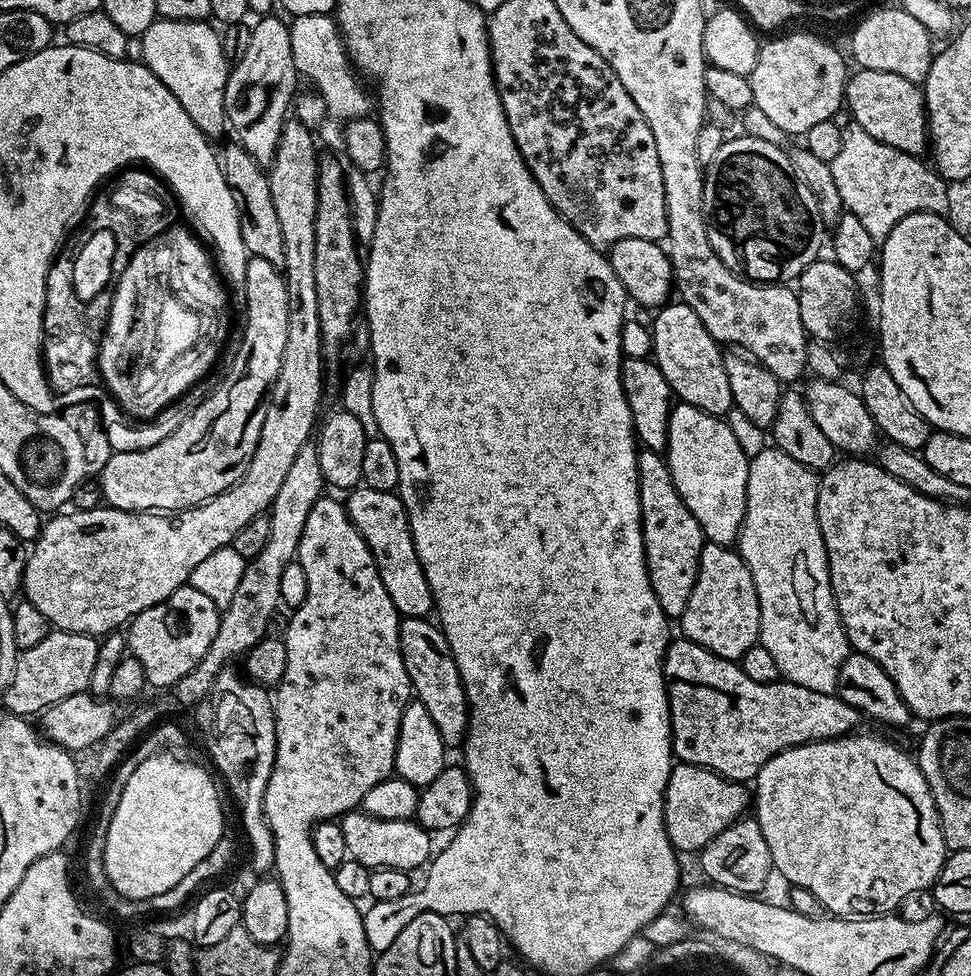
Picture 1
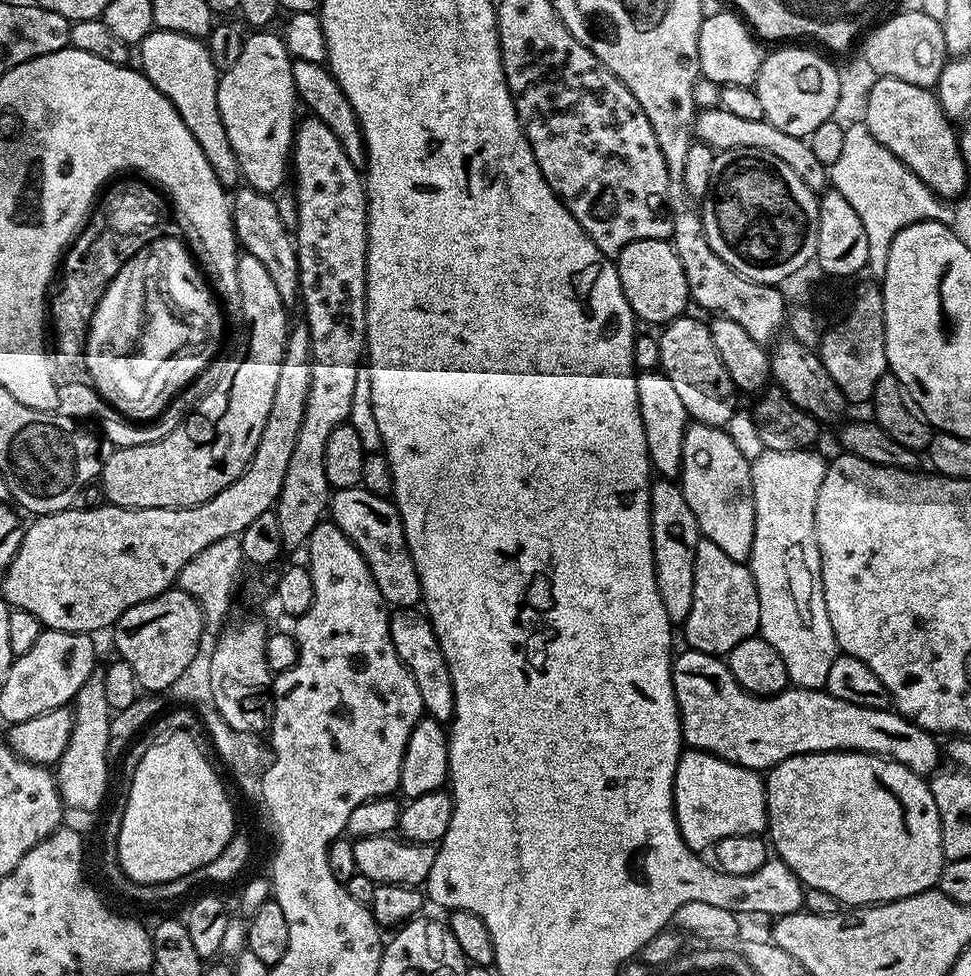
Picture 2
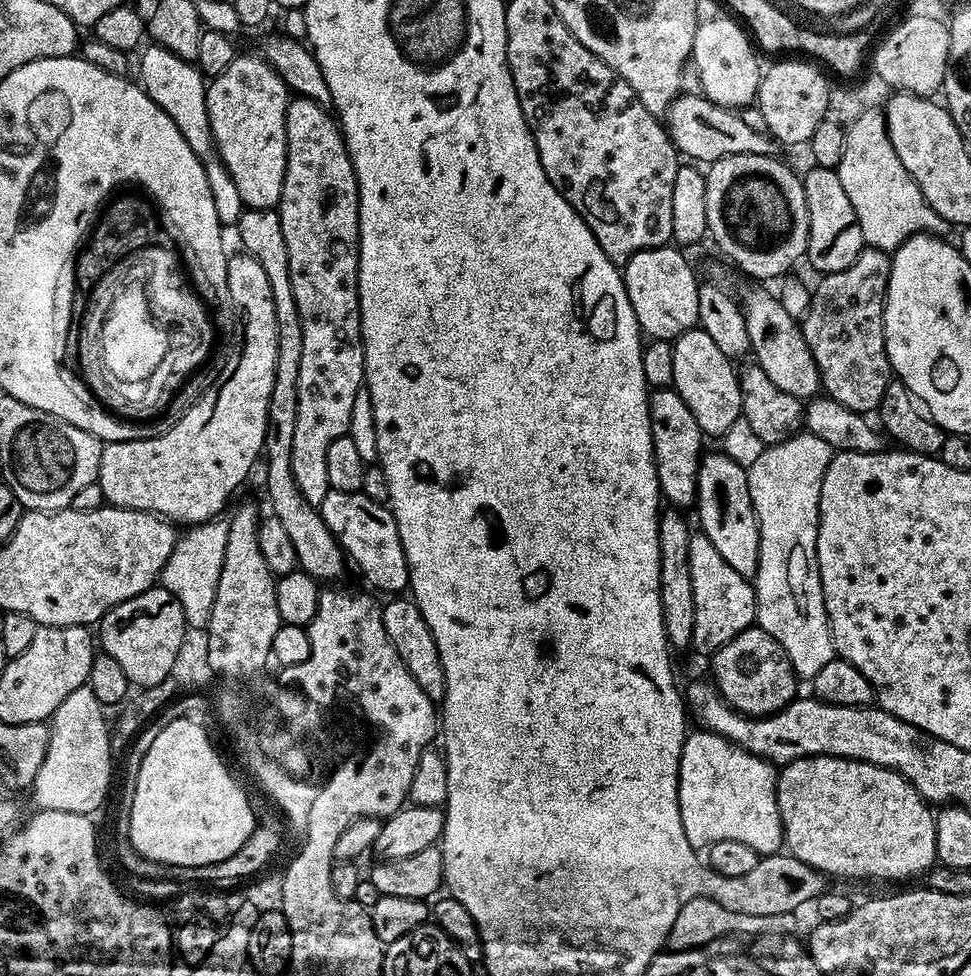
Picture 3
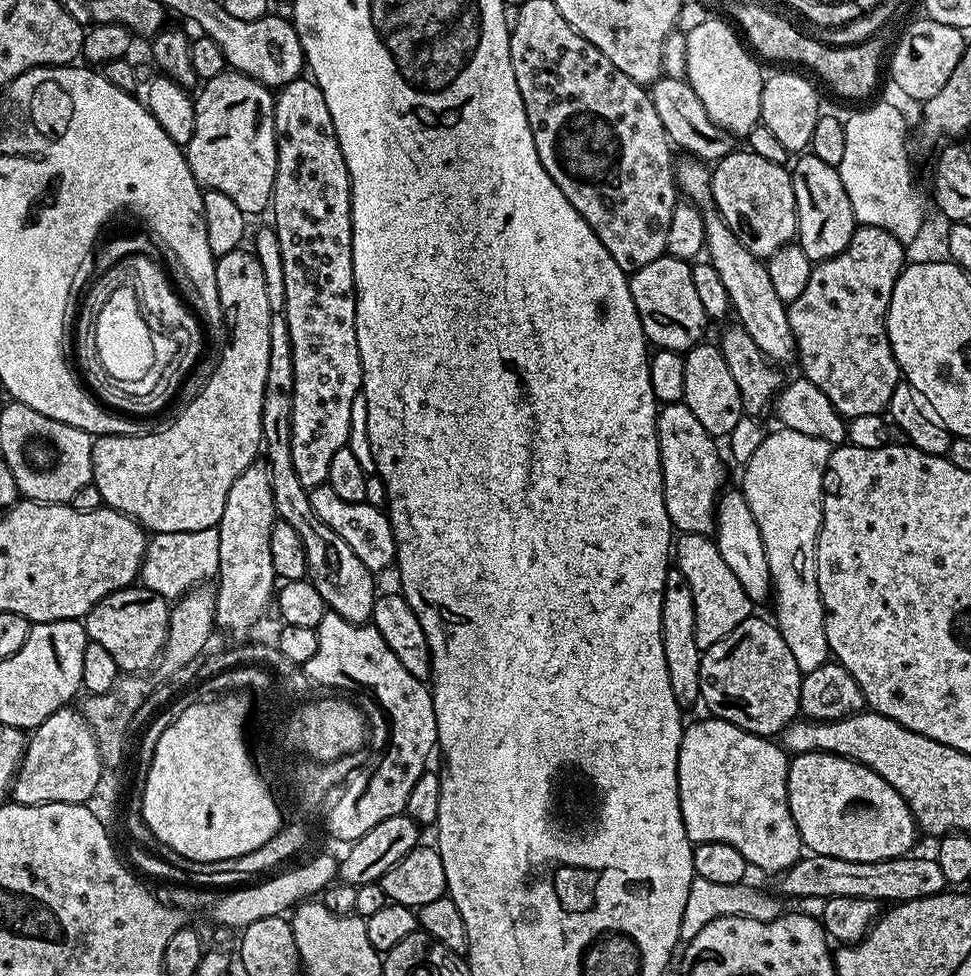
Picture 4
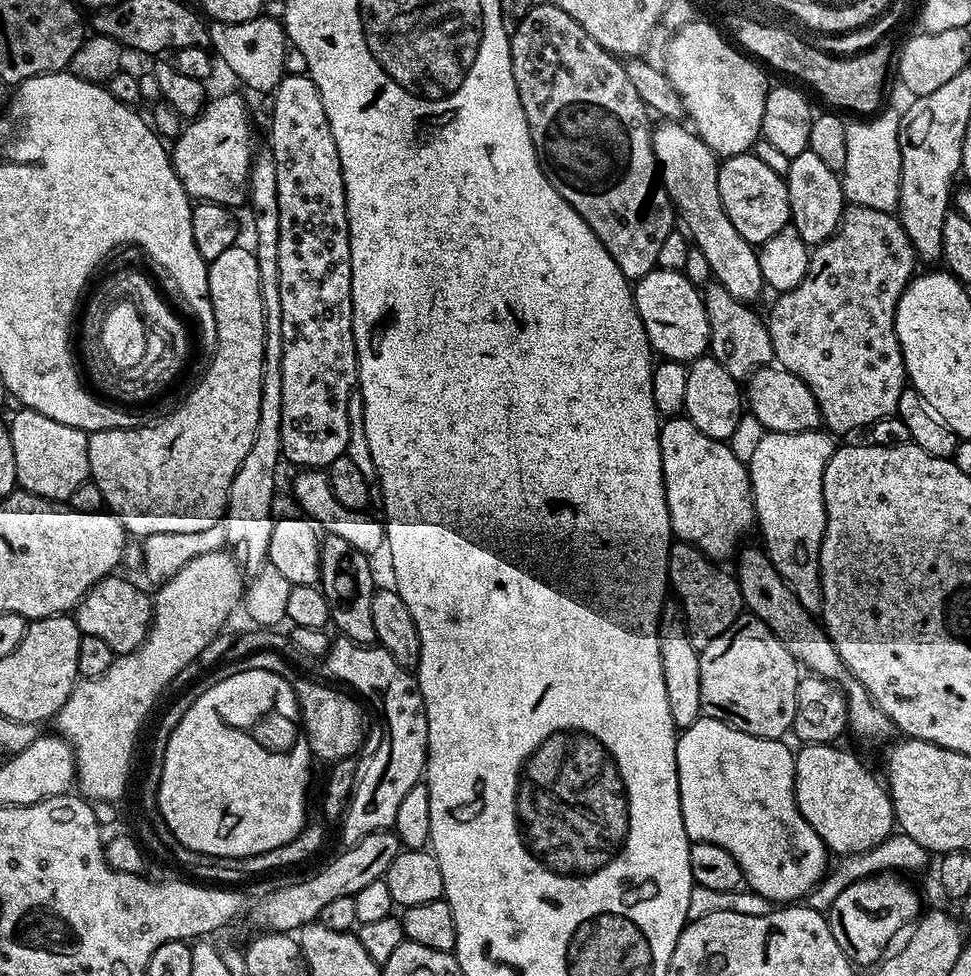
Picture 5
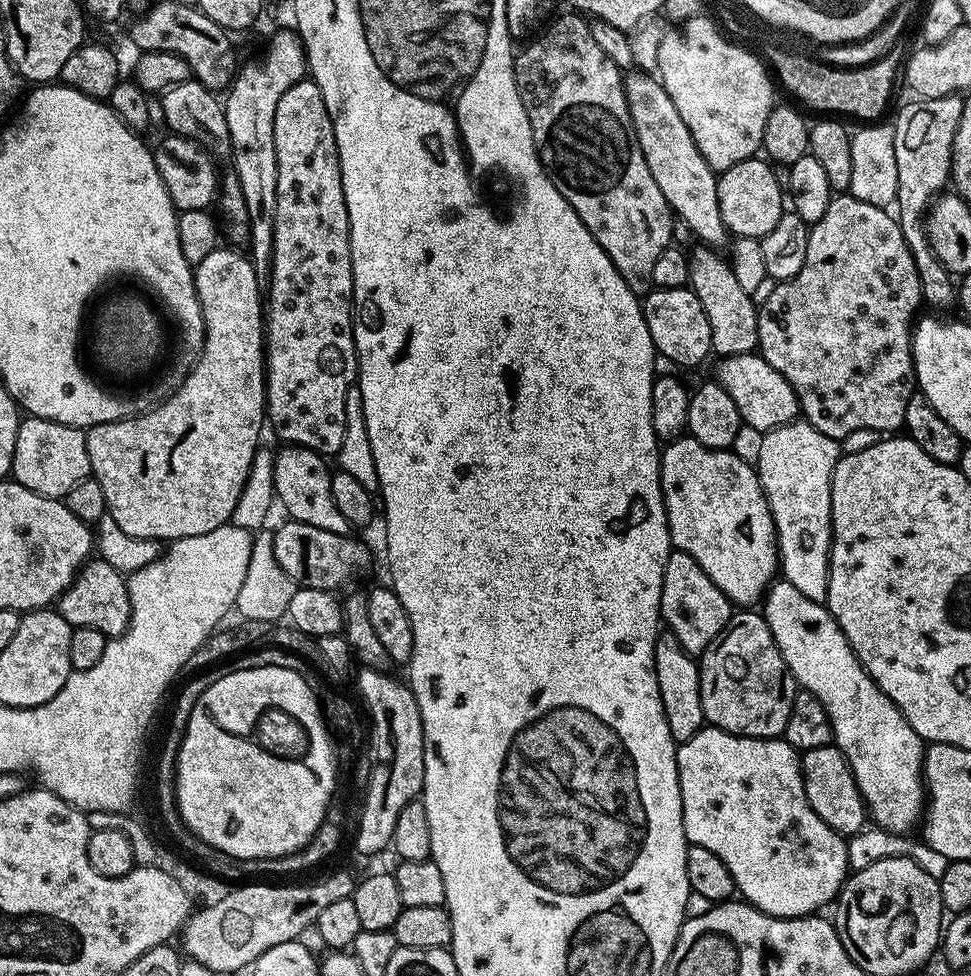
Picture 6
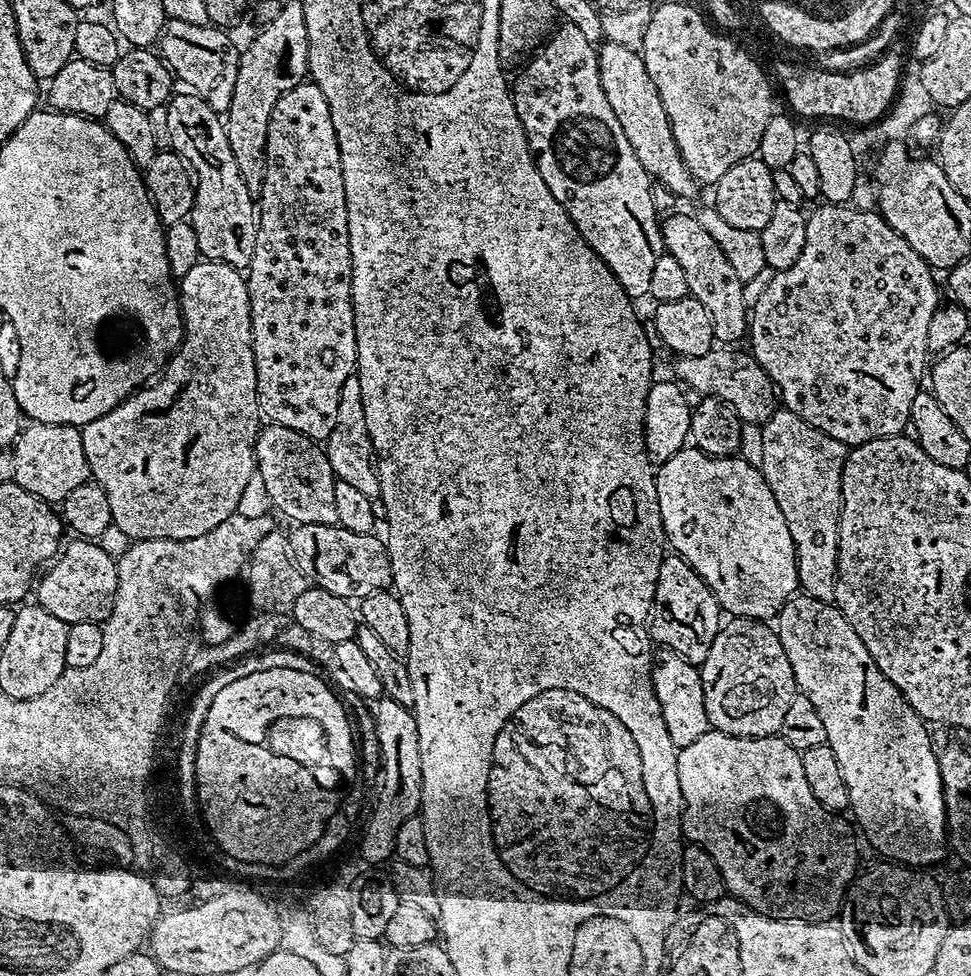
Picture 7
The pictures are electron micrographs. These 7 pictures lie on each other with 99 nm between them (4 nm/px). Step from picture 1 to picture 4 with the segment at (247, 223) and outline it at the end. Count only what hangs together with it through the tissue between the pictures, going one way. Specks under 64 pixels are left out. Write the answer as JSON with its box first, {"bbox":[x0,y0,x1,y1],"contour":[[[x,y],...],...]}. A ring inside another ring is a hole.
{"bbox":[250,224,378,624],"contour":[[[266,224],[250,240],[251,251],[256,253],[262,266],[262,278],[266,278],[266,299],[270,302],[270,366],[266,370],[266,390],[262,394],[262,456],[270,474],[270,490],[274,494],[277,517],[285,520],[302,538],[308,567],[306,579],[322,594],[328,611],[346,618],[348,622],[366,624],[371,621],[374,602],[378,595],[377,577],[362,561],[358,554],[346,546],[346,541],[338,538],[310,506],[309,489],[298,482],[294,470],[294,454],[290,454],[292,437],[292,411],[294,410],[294,354],[290,346],[290,330],[284,317],[286,298],[286,278],[282,270],[282,246],[278,246],[275,227]],[[253,239],[253,240],[252,240]],[[252,240],[252,244],[251,244]],[[268,459],[268,460],[267,460]]]}

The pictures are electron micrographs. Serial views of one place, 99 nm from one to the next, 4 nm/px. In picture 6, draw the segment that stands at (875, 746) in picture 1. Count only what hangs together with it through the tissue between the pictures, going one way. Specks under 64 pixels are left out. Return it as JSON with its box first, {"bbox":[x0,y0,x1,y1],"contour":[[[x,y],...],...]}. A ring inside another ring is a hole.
{"bbox":[800,744,865,838],"contour":[[[827,744],[803,753],[800,771],[804,773],[806,798],[814,810],[814,814],[818,814],[818,818],[822,818],[822,822],[826,822],[826,826],[830,826],[845,838],[855,835],[865,827],[864,800],[860,796],[856,779],[848,765],[848,759],[840,753],[839,748]]]}

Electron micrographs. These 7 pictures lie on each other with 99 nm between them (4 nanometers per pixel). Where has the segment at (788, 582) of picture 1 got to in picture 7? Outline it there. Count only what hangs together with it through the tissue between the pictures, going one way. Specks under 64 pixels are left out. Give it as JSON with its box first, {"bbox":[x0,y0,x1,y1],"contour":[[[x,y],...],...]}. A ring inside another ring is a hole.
{"bbox":[759,407,849,601],"contour":[[[781,407],[762,425],[762,462],[759,470],[790,526],[794,538],[799,591],[810,598],[835,601],[838,538],[840,537],[840,499],[842,498],[842,466],[849,445],[822,434],[810,422],[802,422],[798,414]]]}

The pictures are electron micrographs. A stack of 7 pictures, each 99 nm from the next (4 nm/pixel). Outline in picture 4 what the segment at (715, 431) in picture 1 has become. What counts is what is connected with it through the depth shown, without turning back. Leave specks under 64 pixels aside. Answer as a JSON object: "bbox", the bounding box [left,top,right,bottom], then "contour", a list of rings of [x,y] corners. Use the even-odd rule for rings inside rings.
{"bbox":[714,491,773,602],"contour":[[[721,491],[716,502],[716,526],[714,539],[718,550],[725,560],[726,566],[734,573],[734,578],[742,582],[742,590],[754,602],[760,602],[773,595],[772,575],[766,562],[766,546],[762,546],[762,534],[758,530],[758,522],[754,522],[754,514],[750,514],[750,506],[746,502],[743,491]]]}

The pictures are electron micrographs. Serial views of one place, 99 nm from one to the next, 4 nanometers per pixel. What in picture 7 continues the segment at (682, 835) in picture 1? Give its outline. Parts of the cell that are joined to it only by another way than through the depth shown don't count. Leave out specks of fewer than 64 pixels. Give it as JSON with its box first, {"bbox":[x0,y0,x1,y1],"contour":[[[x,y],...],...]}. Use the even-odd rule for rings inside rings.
{"bbox":[676,730,857,918],"contour":[[[709,730],[698,738],[698,742],[690,742],[690,746],[679,749],[676,753],[678,762],[678,782],[682,790],[682,832],[691,843],[704,848],[718,862],[718,870],[722,870],[724,887],[735,899],[761,912],[763,916],[778,916],[781,918],[828,918],[837,911],[842,903],[842,893],[852,883],[857,875],[856,844],[848,833],[847,819],[841,818],[835,812],[826,809],[814,798],[814,793],[806,783],[806,773],[802,770],[802,758],[795,748],[791,748],[779,734],[775,736],[731,736],[725,732]]]}

